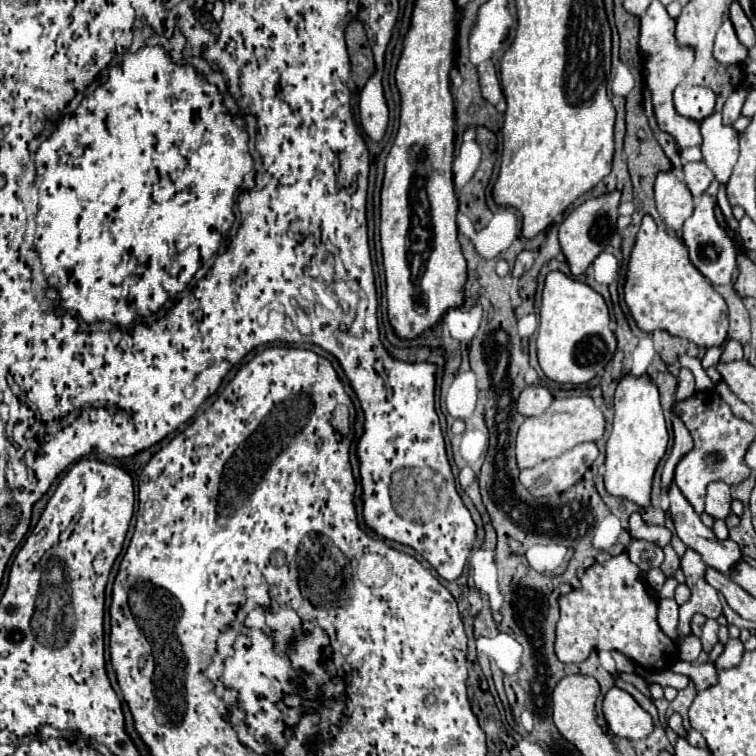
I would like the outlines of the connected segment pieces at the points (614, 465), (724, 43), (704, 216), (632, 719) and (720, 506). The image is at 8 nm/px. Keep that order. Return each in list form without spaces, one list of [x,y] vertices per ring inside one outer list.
[[[647,373],[635,377],[625,375],[615,391],[615,419],[607,441],[605,457],[605,489],[611,495],[631,499],[637,505],[649,505],[653,473],[667,451],[669,435],[663,419],[657,385]]]
[[[729,19],[717,31],[713,55],[721,65],[737,65],[737,63],[743,63],[747,59],[747,47],[739,43]]]
[[[713,181],[707,189],[705,195],[701,195],[695,203],[695,211],[693,215],[685,221],[683,225],[683,231],[681,231],[681,237],[683,241],[687,243],[689,247],[689,257],[691,257],[691,263],[713,283],[713,285],[727,285],[731,283],[731,275],[733,275],[733,269],[737,267],[735,265],[735,247],[733,247],[733,241],[727,237],[727,233],[719,227],[715,215],[713,215],[713,207],[715,207],[715,193],[717,193],[717,187],[719,183]]]
[[[611,687],[603,699],[603,715],[607,727],[625,739],[643,739],[653,731],[653,721],[637,701],[619,687]]]
[[[711,483],[707,487],[707,501],[705,501],[705,513],[709,513],[713,519],[725,519],[731,513],[732,497],[727,483]]]

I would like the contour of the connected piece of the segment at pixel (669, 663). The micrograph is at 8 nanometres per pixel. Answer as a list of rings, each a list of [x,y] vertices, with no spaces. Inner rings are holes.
[[[623,551],[615,557],[609,557],[605,563],[593,563],[585,569],[581,577],[581,585],[571,589],[565,595],[559,595],[559,623],[557,623],[557,639],[555,639],[555,653],[561,663],[583,663],[591,651],[597,649],[615,649],[629,657],[635,665],[647,671],[665,671],[677,663],[677,643],[667,637],[657,621],[657,599],[649,593],[649,585],[641,579],[639,567],[629,559],[629,553]]]

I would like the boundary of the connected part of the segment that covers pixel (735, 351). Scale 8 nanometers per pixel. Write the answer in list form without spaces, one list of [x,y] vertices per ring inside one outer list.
[[[729,341],[723,355],[721,355],[721,361],[733,361],[733,359],[743,359],[743,343],[741,341]]]

